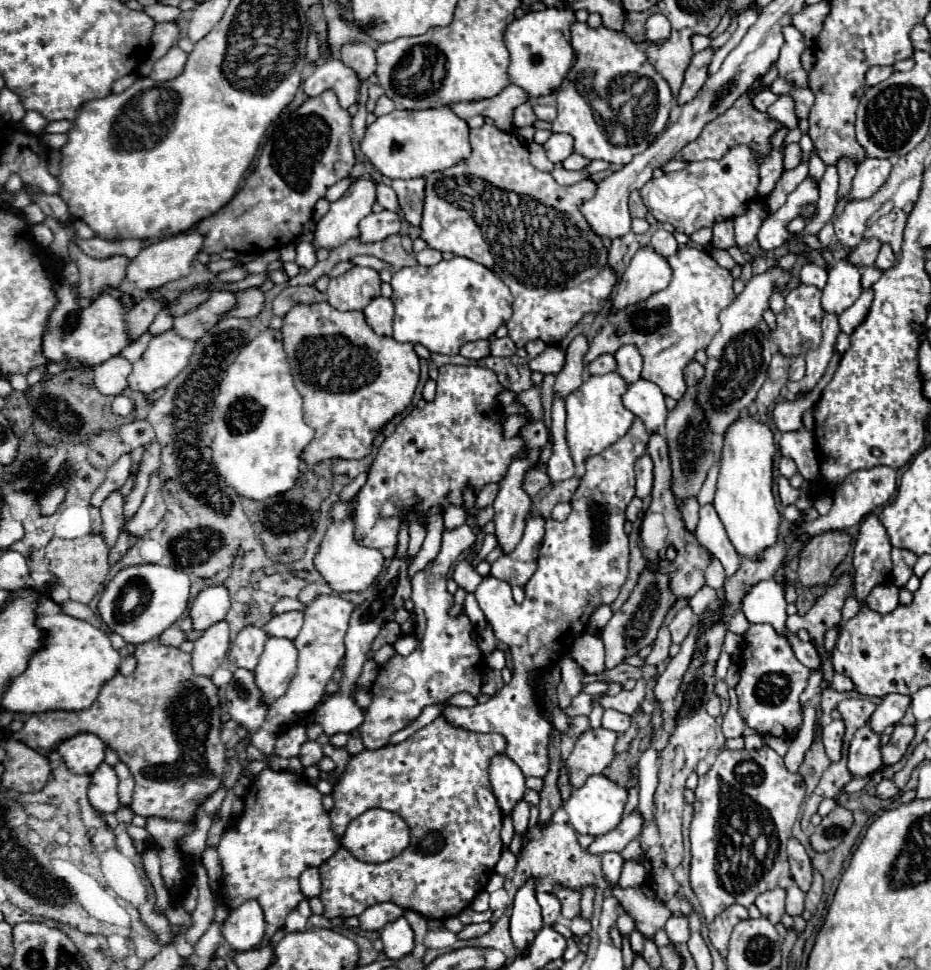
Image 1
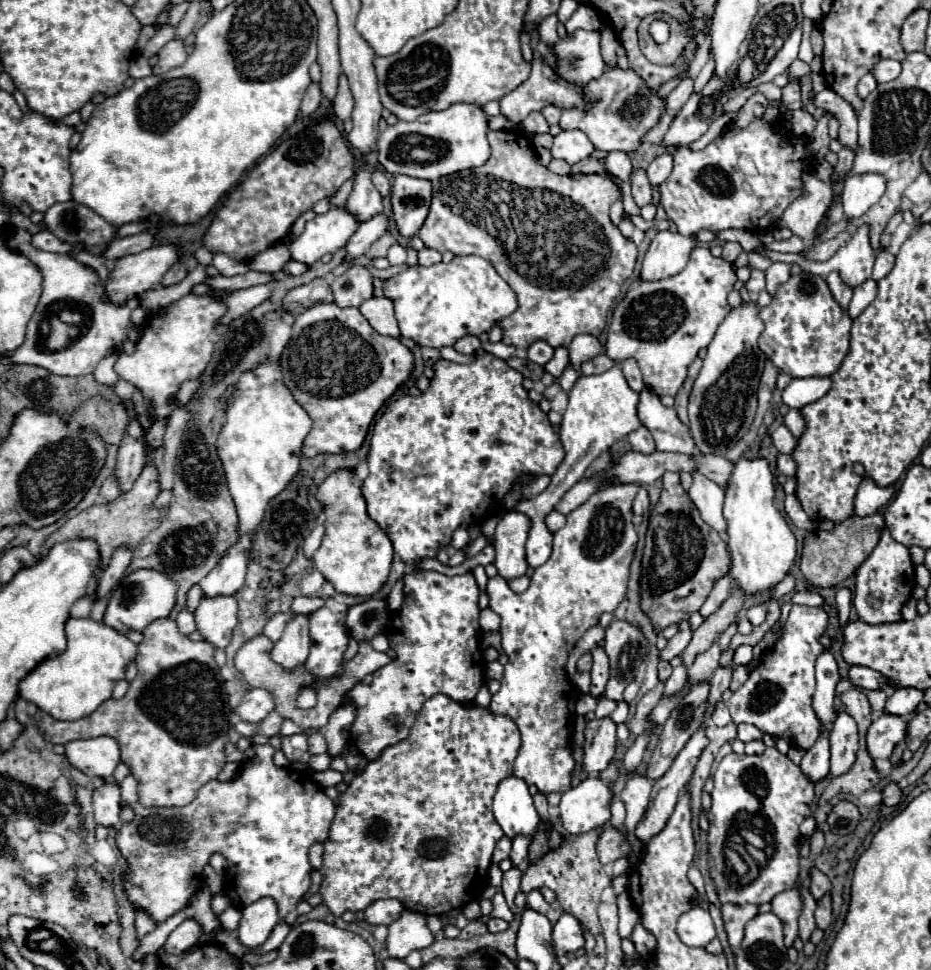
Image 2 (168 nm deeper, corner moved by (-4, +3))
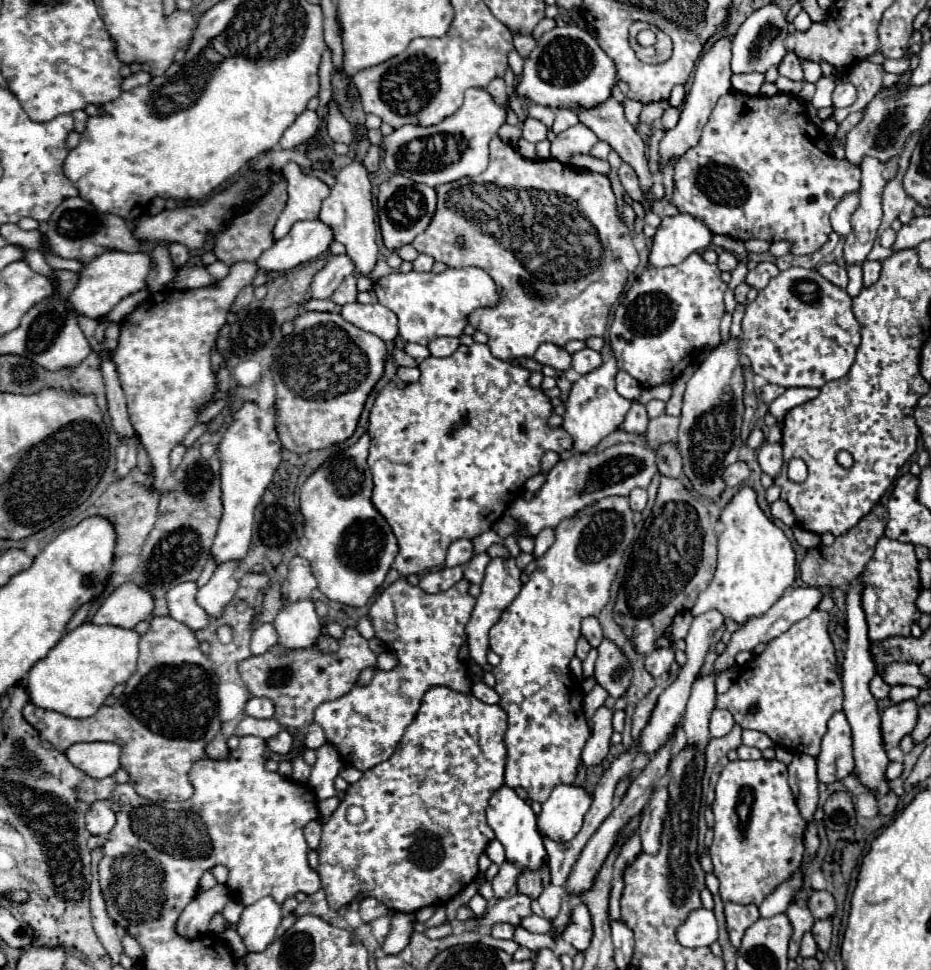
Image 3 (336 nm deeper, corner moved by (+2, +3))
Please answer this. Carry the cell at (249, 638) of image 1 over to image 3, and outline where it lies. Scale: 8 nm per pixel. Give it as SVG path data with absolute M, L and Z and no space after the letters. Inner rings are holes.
M344 628L336 652L322 652L316 644L304 650L288 650L276 644L266 654L244 660L238 666L238 672L252 696L264 696L274 702L274 718L278 724L284 724L288 730L302 730L314 722L314 710L322 702L344 696L356 684L360 672L374 666L376 654L368 648L368 642L356 628Z

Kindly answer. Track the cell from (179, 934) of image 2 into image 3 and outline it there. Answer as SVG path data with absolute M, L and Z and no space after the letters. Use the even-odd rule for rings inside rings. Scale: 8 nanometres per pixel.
M216 884L212 890L200 892L180 914L178 918L178 932L184 938L196 938L208 932L208 924L214 914L222 912L222 908L228 904L230 894L226 886Z

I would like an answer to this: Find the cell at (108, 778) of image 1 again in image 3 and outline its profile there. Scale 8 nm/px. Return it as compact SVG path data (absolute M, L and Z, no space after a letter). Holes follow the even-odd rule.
M98 800L90 806L90 810L86 814L86 828L90 834L106 836L114 828L114 824L116 824L116 816L108 808L106 800Z

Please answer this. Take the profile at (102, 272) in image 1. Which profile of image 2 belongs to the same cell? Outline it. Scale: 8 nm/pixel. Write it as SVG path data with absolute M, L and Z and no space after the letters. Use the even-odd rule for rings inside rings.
M140 232L136 236L126 236L126 238L118 238L114 242L110 242L110 246L106 248L106 254L100 254L100 258L104 260L118 260L130 254L140 254L144 248L150 248L154 242L152 234Z

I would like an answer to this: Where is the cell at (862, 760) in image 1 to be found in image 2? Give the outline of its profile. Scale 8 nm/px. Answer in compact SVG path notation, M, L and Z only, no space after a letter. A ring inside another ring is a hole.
M882 714L880 718L876 718L866 732L870 758L872 760L890 758L894 746L904 740L906 724L908 724L906 718L894 716L894 714Z

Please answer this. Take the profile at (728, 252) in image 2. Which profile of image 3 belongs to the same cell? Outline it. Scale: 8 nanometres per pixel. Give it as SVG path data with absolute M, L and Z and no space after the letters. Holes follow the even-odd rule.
M722 252L718 256L718 268L722 272L732 272L736 266L738 266L738 258L732 252Z

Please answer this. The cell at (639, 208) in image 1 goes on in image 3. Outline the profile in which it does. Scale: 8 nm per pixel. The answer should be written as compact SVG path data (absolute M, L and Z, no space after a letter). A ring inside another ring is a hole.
M622 162L620 168L618 168L618 178L620 178L626 194L628 194L632 200L640 202L640 200L642 200L642 192L640 192L638 178L636 178L636 172L632 170L632 166L628 166L626 162Z

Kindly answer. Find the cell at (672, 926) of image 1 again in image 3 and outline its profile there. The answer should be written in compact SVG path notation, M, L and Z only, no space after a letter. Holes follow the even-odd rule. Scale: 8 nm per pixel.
M700 908L694 910L686 922L678 928L678 942L682 946L698 948L698 946L710 946L718 940L718 922L714 918L712 910Z

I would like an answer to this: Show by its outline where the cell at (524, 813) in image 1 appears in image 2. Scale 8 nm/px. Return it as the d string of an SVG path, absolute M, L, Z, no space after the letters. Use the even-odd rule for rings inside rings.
M518 834L518 838L512 840L512 852L510 852L510 860L514 866L524 866L526 864L526 856L528 856L528 844L530 838L526 838L524 834Z

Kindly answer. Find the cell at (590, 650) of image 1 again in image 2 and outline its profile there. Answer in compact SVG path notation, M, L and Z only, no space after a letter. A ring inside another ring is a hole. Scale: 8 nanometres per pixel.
M596 646L592 652L592 658L594 658L594 666L592 666L592 688L590 688L590 694L600 698L602 692L604 692L604 686L608 682L608 670L610 670L610 664L608 664L608 658L606 658L606 652L602 646Z

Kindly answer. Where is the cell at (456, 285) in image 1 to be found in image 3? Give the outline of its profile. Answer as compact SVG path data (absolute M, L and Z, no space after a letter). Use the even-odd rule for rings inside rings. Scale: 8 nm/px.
M448 268L442 274L432 272L392 272L374 284L378 302L398 316L398 330L406 342L428 344L438 336L460 336L468 324L468 314L482 306L498 304L494 280L482 268Z

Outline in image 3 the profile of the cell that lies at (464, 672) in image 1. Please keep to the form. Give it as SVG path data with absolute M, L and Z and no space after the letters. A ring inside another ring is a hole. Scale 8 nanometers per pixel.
M404 580L390 584L370 606L368 618L376 638L394 652L398 664L390 672L376 670L366 686L354 686L348 694L324 702L316 708L316 722L324 728L328 742L340 752L342 762L360 772L388 760L406 726L414 720L420 700L434 686L448 686L456 692L470 692L472 682L466 666L458 660L458 650L466 642L464 626L472 614L474 598L468 594L468 582L460 580L440 594L426 594Z

